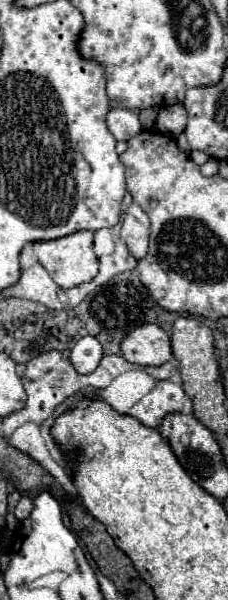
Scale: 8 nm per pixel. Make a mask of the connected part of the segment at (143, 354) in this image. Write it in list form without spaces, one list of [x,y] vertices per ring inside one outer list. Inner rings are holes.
[[[141,325],[123,341],[123,357],[141,367],[159,367],[173,357],[171,337],[159,325]]]

